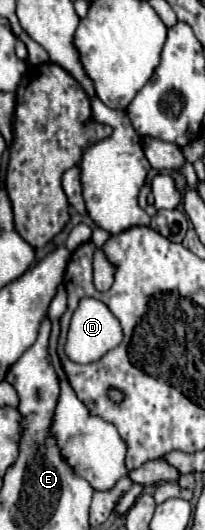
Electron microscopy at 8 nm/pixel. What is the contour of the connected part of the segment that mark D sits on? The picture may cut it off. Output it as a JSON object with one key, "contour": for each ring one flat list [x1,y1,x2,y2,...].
{"contour":[[84,297,78,303,78,309,72,315,70,329,68,329,68,339,66,339,66,355,74,363,94,363,102,359,110,349,118,347,122,343,122,327,118,319,112,315,112,311,98,299,94,297]]}

